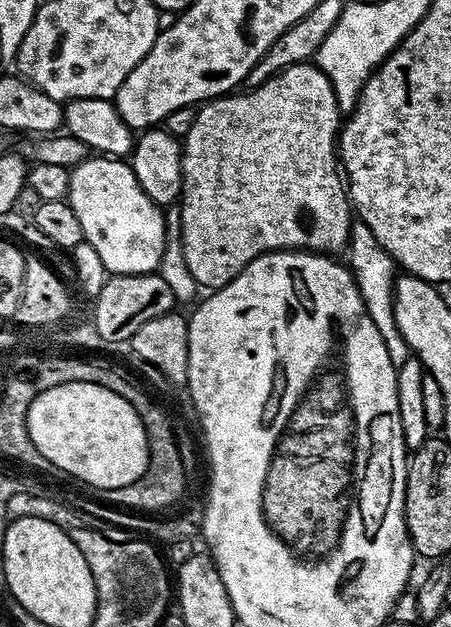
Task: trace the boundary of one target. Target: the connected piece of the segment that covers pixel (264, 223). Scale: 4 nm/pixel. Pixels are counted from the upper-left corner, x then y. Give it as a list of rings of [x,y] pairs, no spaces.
[[[309,62],[307,64],[295,64],[286,70],[282,70],[277,76],[272,76],[265,84],[259,84],[257,88],[251,90],[244,90],[241,96],[237,94],[225,94],[217,99],[207,101],[199,105],[196,117],[192,120],[192,125],[188,128],[188,137],[183,137],[182,151],[184,153],[184,161],[182,162],[182,182],[180,183],[180,199],[178,205],[181,210],[181,242],[184,245],[184,254],[186,266],[189,267],[190,274],[195,278],[197,285],[204,290],[215,290],[226,286],[230,283],[244,267],[250,262],[254,262],[265,252],[283,252],[285,250],[307,250],[310,252],[319,252],[321,254],[336,254],[336,251],[343,249],[348,242],[348,235],[351,233],[351,226],[354,221],[354,209],[348,199],[345,181],[342,179],[342,168],[338,163],[338,133],[342,127],[342,113],[336,95],[334,94],[334,86],[330,86],[330,78],[326,78],[326,74],[321,68],[316,67],[315,63]]]

